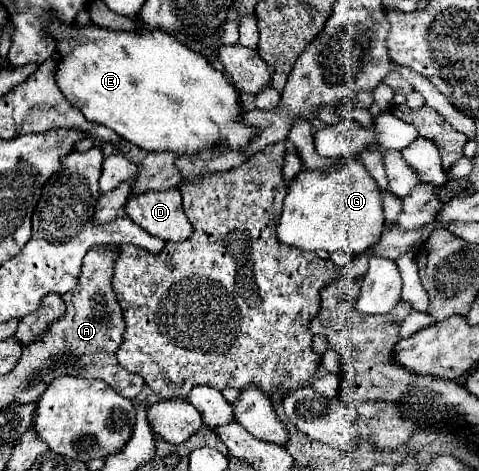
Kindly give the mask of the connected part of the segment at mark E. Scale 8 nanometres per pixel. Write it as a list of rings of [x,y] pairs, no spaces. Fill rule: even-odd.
[[[52,20],[48,30],[60,40],[56,82],[62,94],[86,116],[86,120],[112,128],[130,144],[146,152],[172,152],[180,158],[192,158],[214,146],[226,146],[232,152],[244,152],[250,140],[258,136],[258,128],[242,122],[244,108],[240,94],[224,76],[224,72],[216,70],[202,54],[186,48],[168,32],[116,32],[98,28],[94,24],[78,28],[76,24],[62,26],[58,20]]]

